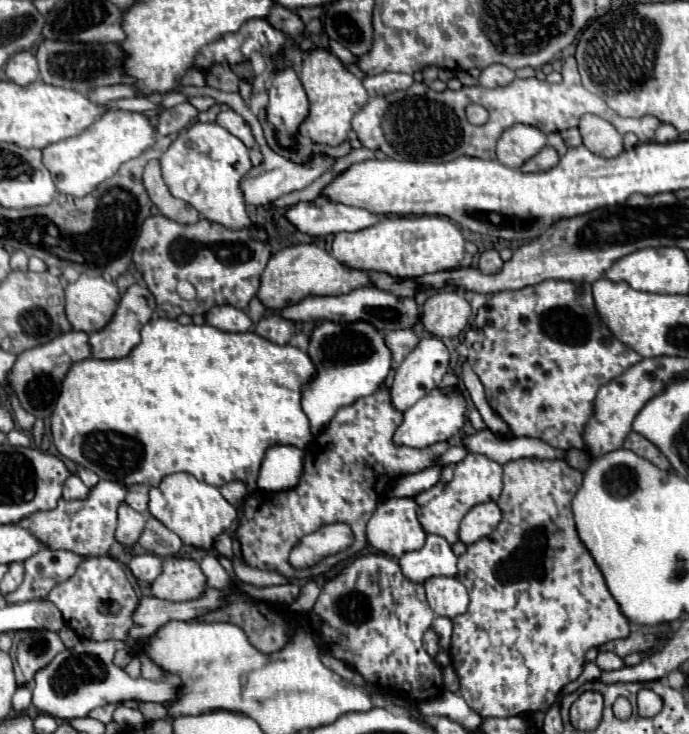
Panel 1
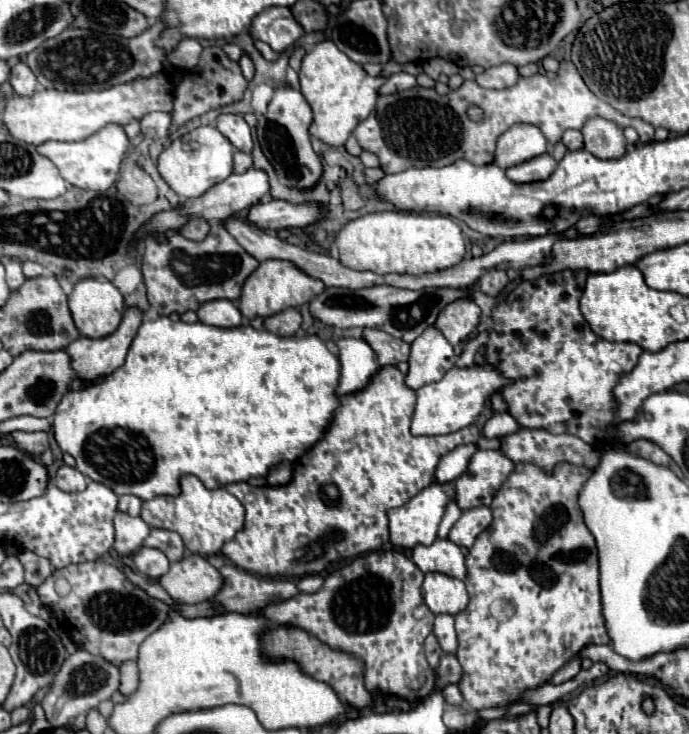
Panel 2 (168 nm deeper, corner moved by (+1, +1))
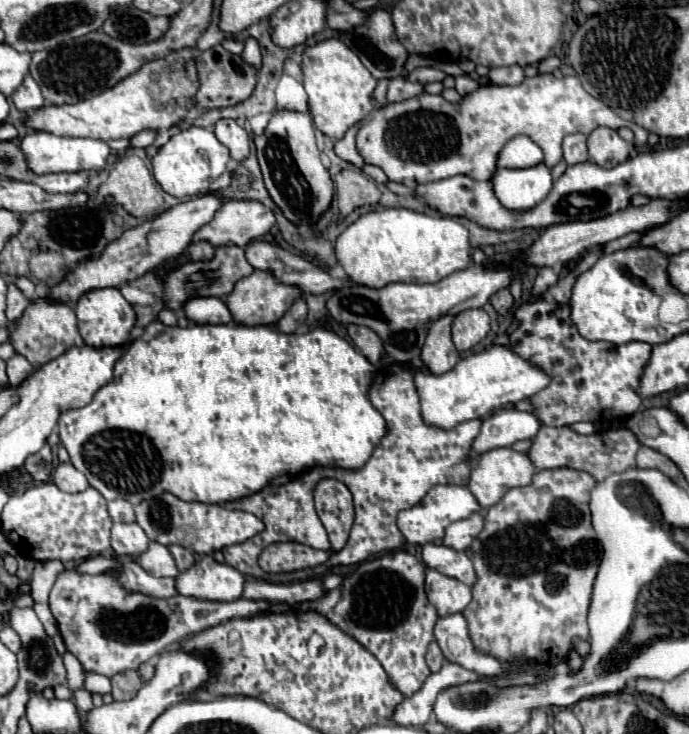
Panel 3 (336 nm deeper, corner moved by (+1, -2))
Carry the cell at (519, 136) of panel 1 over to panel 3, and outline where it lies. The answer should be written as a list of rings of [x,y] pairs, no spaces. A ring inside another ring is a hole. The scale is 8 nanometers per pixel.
[[[517,135],[501,149],[497,167],[523,169],[523,167],[535,167],[539,163],[543,163],[543,151],[539,149],[539,145],[535,145],[525,135]]]

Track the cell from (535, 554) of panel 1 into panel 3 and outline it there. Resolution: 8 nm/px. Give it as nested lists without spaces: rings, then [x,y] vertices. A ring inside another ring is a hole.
[[[537,471],[531,485],[507,491],[497,505],[483,513],[485,527],[477,535],[477,547],[471,555],[477,583],[473,585],[473,599],[467,605],[467,611],[463,611],[469,621],[471,639],[479,651],[499,659],[537,659],[547,663],[551,655],[565,657],[571,651],[571,639],[575,635],[583,639],[589,637],[587,611],[601,561],[589,511],[589,495],[595,483],[597,481],[585,471]]]

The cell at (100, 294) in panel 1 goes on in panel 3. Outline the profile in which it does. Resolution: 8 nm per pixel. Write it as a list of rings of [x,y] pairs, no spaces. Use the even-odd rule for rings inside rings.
[[[113,287],[95,289],[95,291],[85,293],[77,301],[75,313],[79,319],[79,333],[83,341],[91,347],[125,347],[129,343],[129,333],[137,321],[133,307],[125,301],[119,289],[113,289]]]

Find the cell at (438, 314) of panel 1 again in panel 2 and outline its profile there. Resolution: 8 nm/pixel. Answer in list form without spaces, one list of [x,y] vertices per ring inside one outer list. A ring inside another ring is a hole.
[[[469,298],[455,300],[447,304],[443,312],[439,312],[435,320],[435,328],[439,328],[441,334],[451,344],[459,344],[475,330],[475,326],[479,324],[479,314],[481,310],[477,304],[473,304],[473,300]]]

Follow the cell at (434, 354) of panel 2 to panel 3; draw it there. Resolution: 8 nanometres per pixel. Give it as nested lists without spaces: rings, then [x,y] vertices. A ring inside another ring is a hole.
[[[443,315],[439,317],[427,335],[427,341],[421,349],[421,359],[423,363],[435,373],[447,373],[451,371],[451,367],[455,367],[455,363],[459,361],[459,351],[455,349],[453,341],[451,341],[451,323],[453,323],[453,315]]]

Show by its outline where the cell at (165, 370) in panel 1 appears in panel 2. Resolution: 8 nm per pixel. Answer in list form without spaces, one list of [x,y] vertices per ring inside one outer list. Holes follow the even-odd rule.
[[[159,316],[157,320],[143,322],[131,348],[127,354],[127,360],[123,366],[119,366],[113,374],[103,376],[99,382],[85,382],[75,378],[69,386],[69,392],[63,396],[55,410],[53,418],[53,432],[59,448],[67,454],[71,454],[77,462],[77,470],[89,476],[95,482],[101,482],[109,486],[117,496],[133,494],[141,500],[153,500],[155,496],[177,496],[179,494],[179,476],[193,474],[197,476],[207,488],[215,489],[217,484],[225,486],[231,482],[245,482],[255,476],[265,476],[269,468],[277,462],[289,460],[295,462],[305,450],[309,450],[327,430],[333,410],[339,404],[339,398],[335,396],[335,386],[339,380],[339,360],[335,354],[331,354],[325,344],[317,336],[305,336],[305,338],[283,338],[277,334],[271,334],[267,330],[255,330],[249,324],[243,324],[239,328],[215,328],[207,326],[203,322],[187,324],[187,322],[173,322],[167,316]]]

